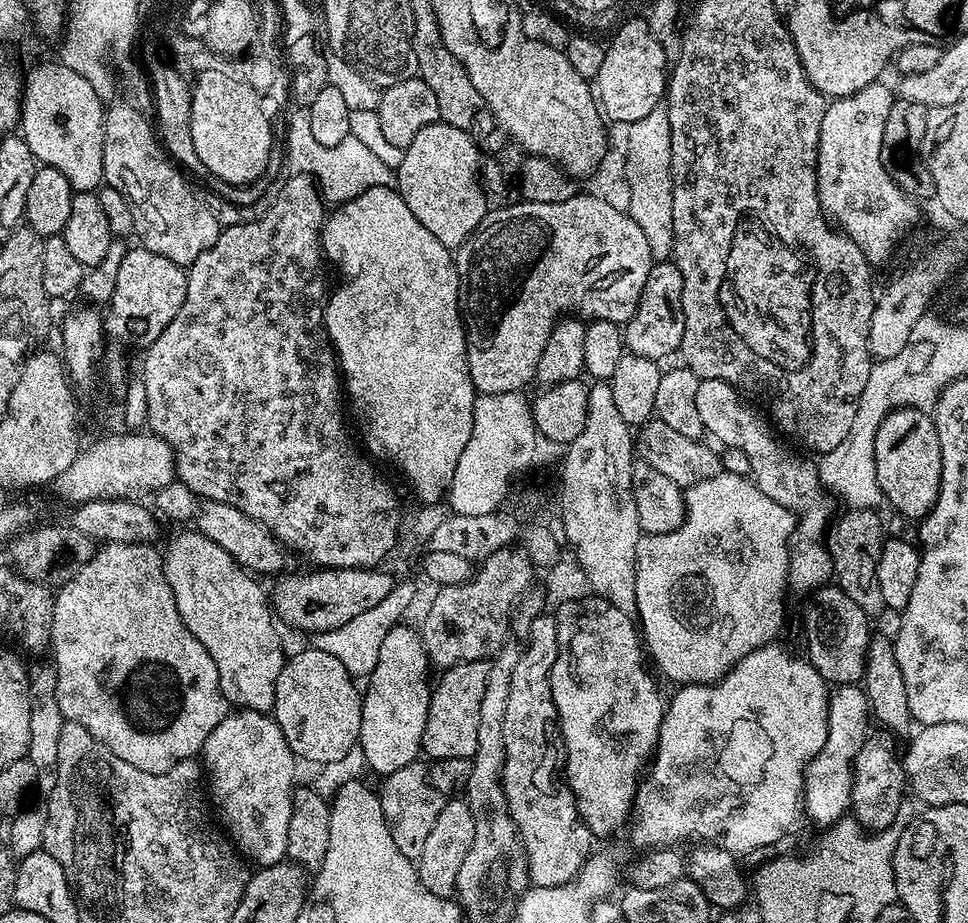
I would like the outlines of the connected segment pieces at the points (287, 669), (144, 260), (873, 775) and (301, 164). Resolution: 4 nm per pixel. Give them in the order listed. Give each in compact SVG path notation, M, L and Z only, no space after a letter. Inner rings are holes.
M309 646L285 659L284 666L275 680L275 706L272 716L297 759L319 766L344 758L352 748L357 747L362 724L363 695L359 686L357 688L355 684L355 677L349 674L342 660L321 648Z
M143 246L135 247L127 249L122 266L118 266L118 282L106 312L106 328L124 344L147 346L170 326L174 314L182 310L188 273L181 265L170 262L170 258L162 258L162 254L154 254Z
M887 730L876 731L880 732L869 731L861 739L860 749L852 763L850 812L869 833L881 832L896 821L896 815L905 803L904 788L906 792L904 762L898 748L896 752L897 737Z
M300 114L288 124L288 164L296 174L307 174L316 181L316 187L328 206L339 206L366 194L366 190L387 188L393 183L394 168L387 164L370 145L350 134L338 146L322 146L310 134L307 115Z

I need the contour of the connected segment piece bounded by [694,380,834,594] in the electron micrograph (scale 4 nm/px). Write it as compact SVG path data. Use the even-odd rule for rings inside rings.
M701 380L694 402L698 406L705 433L721 440L719 443L723 447L738 446L738 450L746 454L752 471L750 479L758 486L758 490L762 490L766 498L774 498L778 506L798 510L796 529L792 532L788 550L788 583L791 591L808 594L813 588L829 583L834 573L832 555L828 552L825 540L833 516L832 508L828 505L829 493L820 482L819 467L813 461L811 464L807 455L799 451L791 452L787 448L789 445L774 431L773 425L763 415L760 417L751 408L753 405L734 386L721 380Z

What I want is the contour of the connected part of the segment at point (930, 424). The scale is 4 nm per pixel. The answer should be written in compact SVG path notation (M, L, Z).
M896 408L878 426L874 462L885 501L892 503L892 508L908 522L923 520L940 497L942 482L942 450L938 446L935 419L917 408Z

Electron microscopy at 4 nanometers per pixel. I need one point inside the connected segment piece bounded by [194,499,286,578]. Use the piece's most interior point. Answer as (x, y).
(253, 547)

